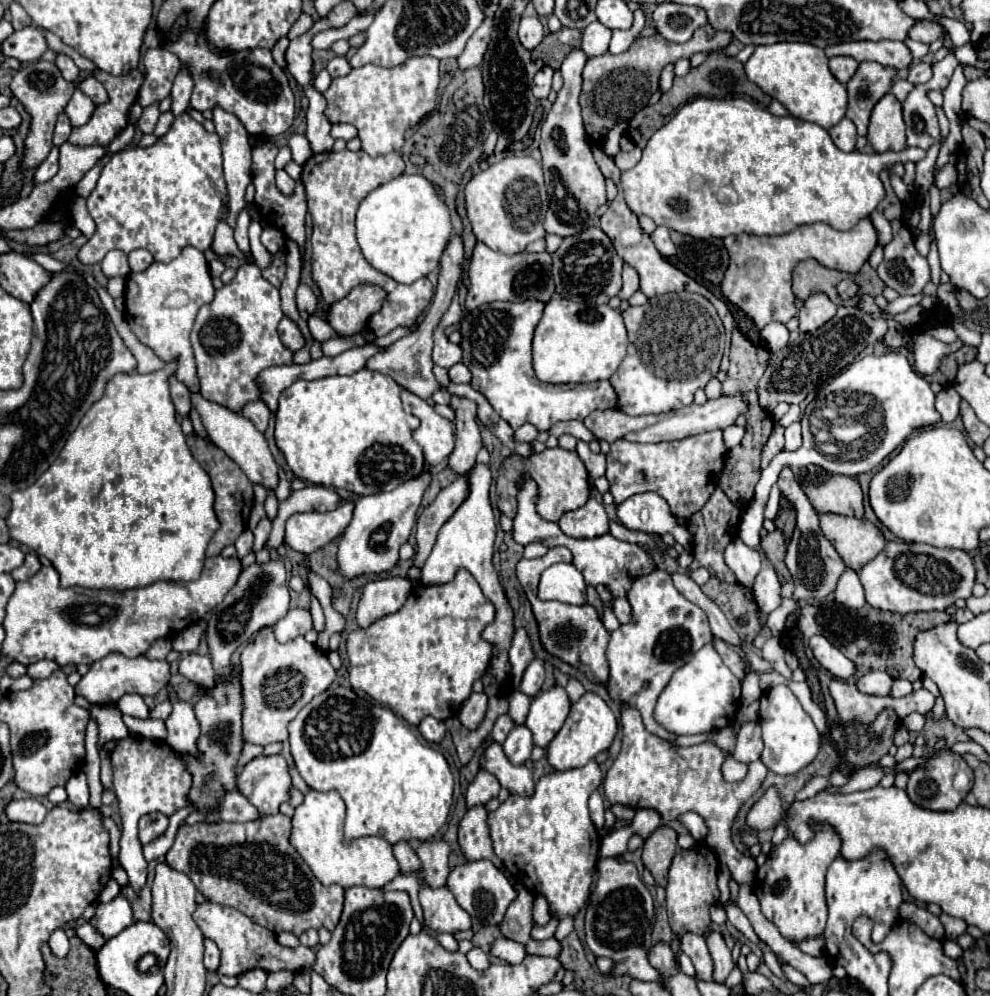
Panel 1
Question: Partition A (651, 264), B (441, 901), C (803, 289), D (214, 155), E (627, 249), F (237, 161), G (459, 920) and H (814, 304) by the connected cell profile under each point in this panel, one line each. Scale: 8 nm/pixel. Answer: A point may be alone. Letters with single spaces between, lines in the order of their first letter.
A E
B G
C
D
F
H

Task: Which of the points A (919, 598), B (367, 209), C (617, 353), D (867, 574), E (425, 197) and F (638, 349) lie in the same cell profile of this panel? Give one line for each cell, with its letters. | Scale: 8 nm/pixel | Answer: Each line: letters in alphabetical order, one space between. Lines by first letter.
A D
B E
C
F

